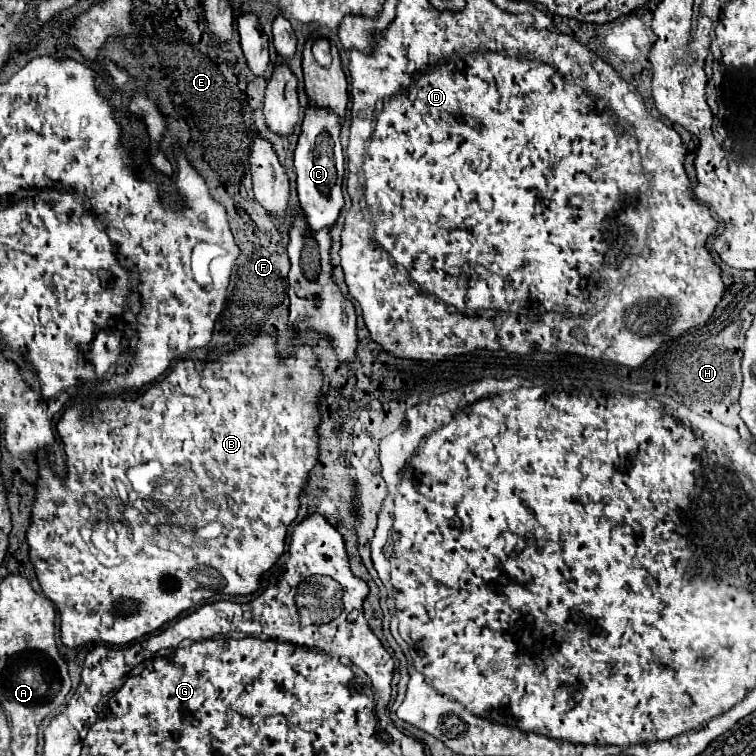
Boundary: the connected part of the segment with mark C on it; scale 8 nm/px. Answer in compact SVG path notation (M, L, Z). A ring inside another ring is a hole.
M308 103L306 115L300 127L298 145L294 151L294 169L298 173L298 197L306 213L308 225L312 231L322 227L332 227L344 205L342 199L342 175L344 175L344 153L340 145L340 117L328 113L326 109L316 109Z

